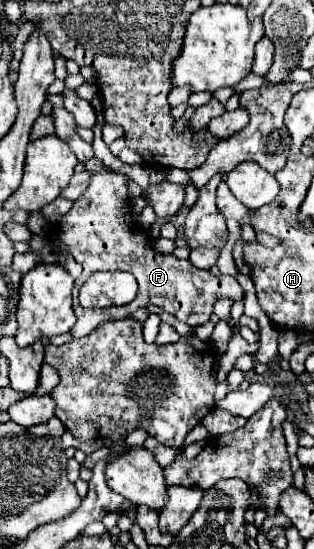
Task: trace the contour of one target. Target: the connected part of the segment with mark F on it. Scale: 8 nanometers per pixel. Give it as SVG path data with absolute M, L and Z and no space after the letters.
M98 157L88 159L88 163L84 163L84 171L90 173L88 187L56 227L60 231L60 239L66 243L74 259L84 267L74 285L74 313L78 321L70 331L72 337L86 337L100 323L112 319L110 309L90 311L78 303L82 283L96 271L128 271L138 281L138 297L124 307L116 307L116 319L124 319L138 307L148 307L154 303L164 307L164 311L174 315L178 321L198 327L210 319L218 297L230 297L232 301L242 301L246 297L244 289L232 275L214 275L210 271L196 269L190 261L176 259L174 255L160 255L152 247L150 235L142 233L142 227L136 227L134 219L130 217L130 177L126 173L106 167Z

